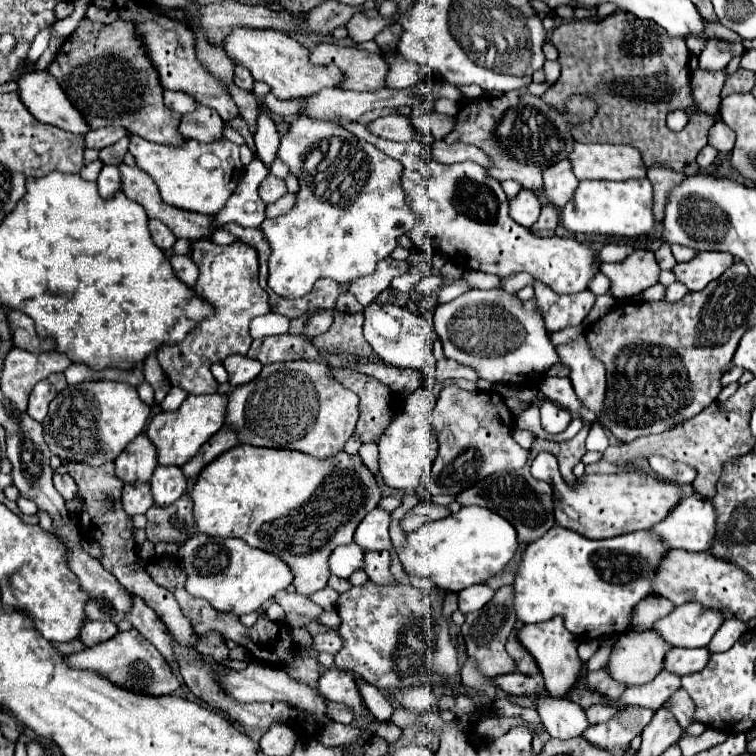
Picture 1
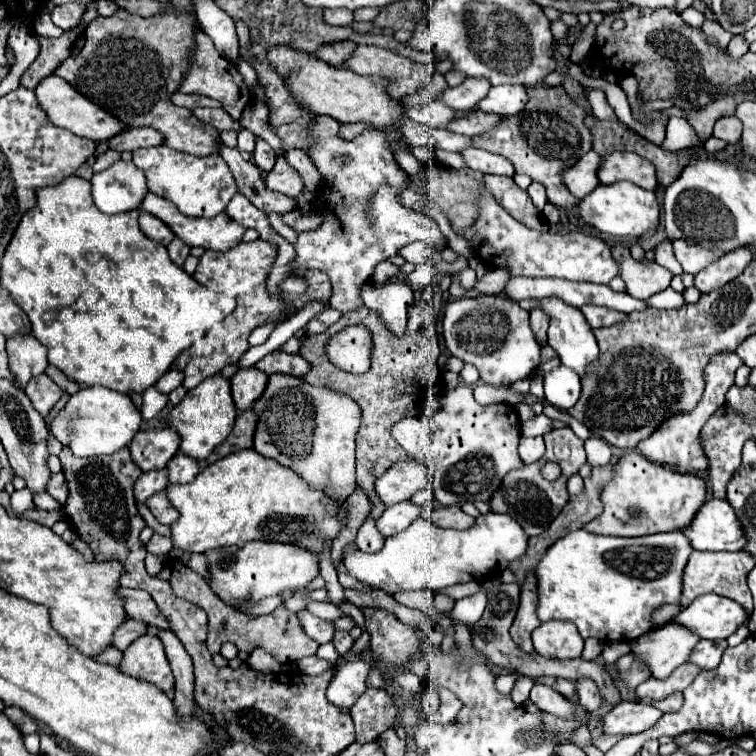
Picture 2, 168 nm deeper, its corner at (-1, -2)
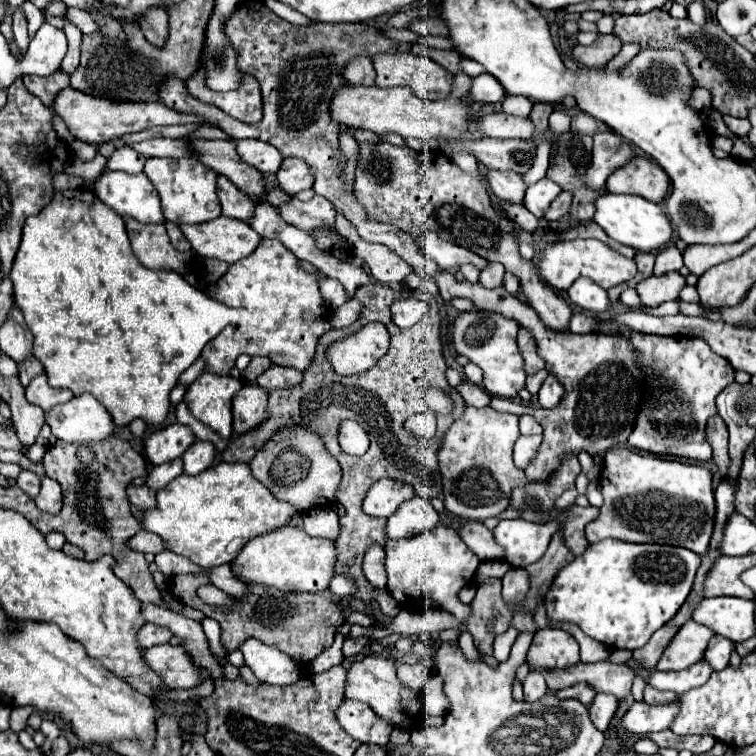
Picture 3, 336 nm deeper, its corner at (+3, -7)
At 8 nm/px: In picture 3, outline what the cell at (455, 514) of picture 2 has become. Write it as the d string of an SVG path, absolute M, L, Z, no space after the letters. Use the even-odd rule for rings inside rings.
M466 520L456 532L466 542L466 546L480 556L480 560L502 558L502 548L498 548L498 544L492 538L492 532L482 522Z

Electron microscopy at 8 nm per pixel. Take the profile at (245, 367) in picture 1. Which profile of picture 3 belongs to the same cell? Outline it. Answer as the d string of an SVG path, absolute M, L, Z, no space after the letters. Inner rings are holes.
M244 384L232 400L232 418L234 432L242 434L248 428L254 428L262 416L266 416L266 400L268 392L258 384Z

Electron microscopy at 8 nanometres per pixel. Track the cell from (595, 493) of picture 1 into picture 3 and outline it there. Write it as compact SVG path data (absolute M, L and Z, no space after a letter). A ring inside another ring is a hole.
M614 448L604 454L600 486L604 504L600 508L600 516L586 526L586 538L590 544L604 538L616 538L624 542L658 542L682 546L696 554L704 554L708 550L714 528L714 490L712 474L706 468L696 464L658 460L658 456L654 454L638 454L630 448Z

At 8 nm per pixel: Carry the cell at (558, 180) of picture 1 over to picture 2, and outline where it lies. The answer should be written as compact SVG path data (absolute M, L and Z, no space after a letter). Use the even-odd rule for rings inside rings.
M588 151L580 157L580 161L564 171L564 183L570 189L570 193L578 199L584 199L586 193L594 191L594 187L600 185L598 179L598 167L602 163L602 155L596 151Z

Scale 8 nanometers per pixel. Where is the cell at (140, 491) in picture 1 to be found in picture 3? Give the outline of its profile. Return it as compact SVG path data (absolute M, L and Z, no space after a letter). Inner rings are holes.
M176 458L172 462L166 462L166 464L160 464L160 466L154 466L152 472L146 476L146 486L152 488L154 492L166 488L166 484L170 484L176 476L182 474L182 460Z

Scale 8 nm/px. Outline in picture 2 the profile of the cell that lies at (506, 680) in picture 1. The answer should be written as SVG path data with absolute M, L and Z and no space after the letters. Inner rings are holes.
M540 677L540 679L536 679L536 683L550 685L552 689L556 689L560 695L564 695L564 697L570 699L570 701L576 701L576 699L578 699L578 695L576 695L576 683L574 683L574 681L556 679L556 677Z

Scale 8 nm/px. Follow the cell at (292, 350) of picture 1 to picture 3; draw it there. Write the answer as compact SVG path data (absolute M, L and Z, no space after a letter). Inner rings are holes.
M272 364L264 374L258 376L256 384L262 386L264 390L274 390L274 388L290 388L290 386L297 386L302 380L303 373L301 371Z

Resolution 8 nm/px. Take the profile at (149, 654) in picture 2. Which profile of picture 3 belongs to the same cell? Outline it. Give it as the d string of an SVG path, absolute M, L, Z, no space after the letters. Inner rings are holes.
M158 644L144 650L146 664L162 678L168 688L194 688L200 684L198 668L186 656L184 648L172 644Z

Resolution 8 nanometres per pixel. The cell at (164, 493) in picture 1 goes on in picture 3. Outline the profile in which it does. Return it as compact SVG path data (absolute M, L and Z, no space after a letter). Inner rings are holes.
M196 440L184 454L182 454L182 462L184 462L184 474L186 476L196 476L202 470L206 470L212 460L214 460L214 446L210 442L202 442Z

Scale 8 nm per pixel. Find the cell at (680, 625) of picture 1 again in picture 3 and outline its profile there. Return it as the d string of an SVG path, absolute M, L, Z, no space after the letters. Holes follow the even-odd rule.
M732 596L704 598L694 608L692 620L708 626L718 636L742 642L754 636L754 600Z

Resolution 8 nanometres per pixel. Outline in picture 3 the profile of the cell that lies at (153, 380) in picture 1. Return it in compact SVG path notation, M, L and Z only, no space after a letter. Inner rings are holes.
M196 360L188 370L184 370L182 374L180 374L180 378L178 378L178 384L180 386L190 386L200 374L202 374L202 368L204 368L204 360Z

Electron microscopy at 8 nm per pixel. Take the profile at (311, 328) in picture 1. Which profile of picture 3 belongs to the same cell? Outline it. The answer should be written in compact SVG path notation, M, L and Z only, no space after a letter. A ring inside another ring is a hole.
M350 298L346 304L342 304L340 308L336 308L330 314L330 320L328 322L332 324L332 328L346 328L346 326L350 326L358 318L360 310L362 310L360 302L356 298Z

